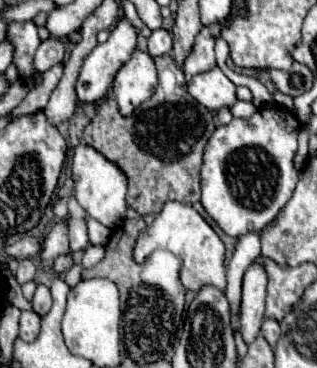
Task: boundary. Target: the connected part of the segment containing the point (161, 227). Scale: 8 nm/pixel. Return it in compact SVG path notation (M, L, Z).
M165 202L153 224L137 238L133 258L143 264L155 250L169 250L181 260L181 284L187 290L199 292L203 286L215 286L219 290L225 288L225 244L193 206Z

